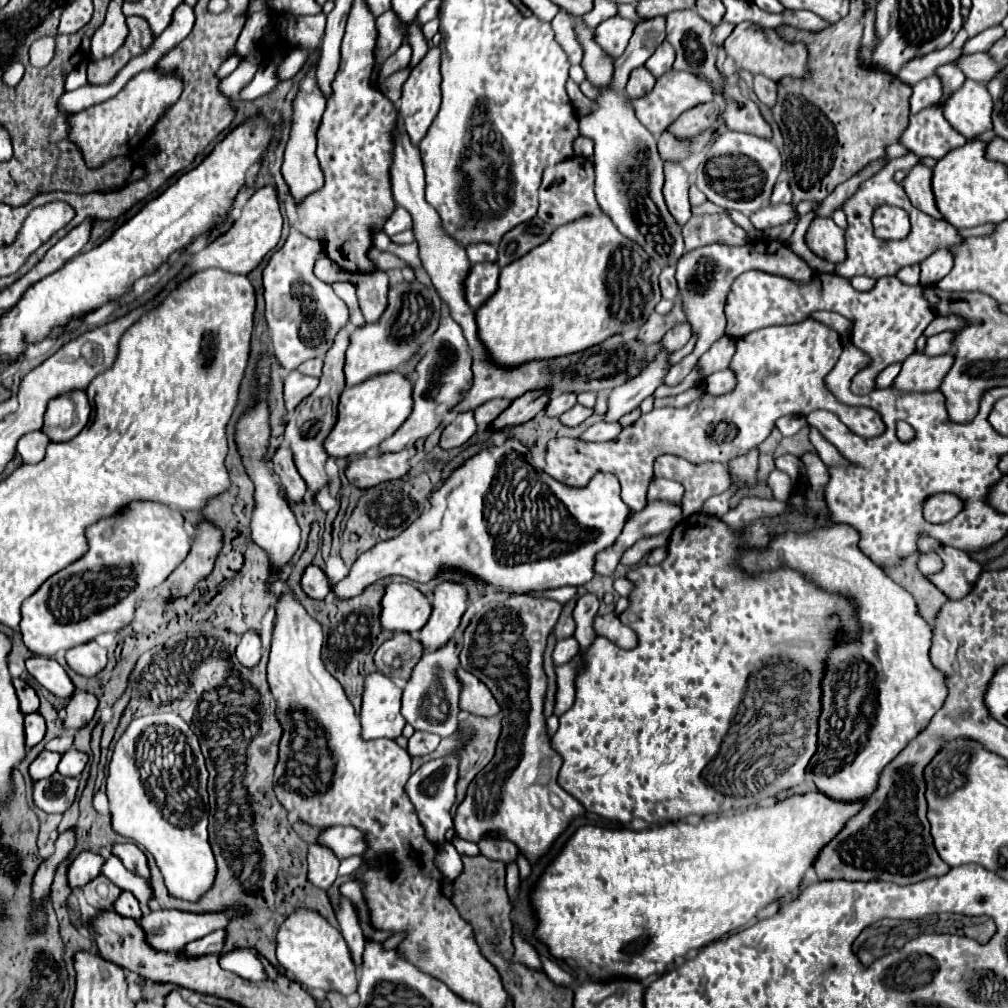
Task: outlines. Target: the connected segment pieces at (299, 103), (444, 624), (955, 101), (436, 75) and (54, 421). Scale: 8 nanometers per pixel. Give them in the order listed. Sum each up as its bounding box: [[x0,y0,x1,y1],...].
[[282,82,326,202],[420,580,468,648],[942,80,992,140],[398,46,442,146],[42,390,90,442]]

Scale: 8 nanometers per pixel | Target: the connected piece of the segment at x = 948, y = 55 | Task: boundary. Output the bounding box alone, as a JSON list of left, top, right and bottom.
[898,46,960,86]

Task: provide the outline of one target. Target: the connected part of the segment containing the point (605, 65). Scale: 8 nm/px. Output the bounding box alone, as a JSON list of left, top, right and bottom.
[574,18,614,88]

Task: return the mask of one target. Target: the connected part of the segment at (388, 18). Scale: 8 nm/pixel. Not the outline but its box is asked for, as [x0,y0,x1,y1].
[376,10,402,66]

